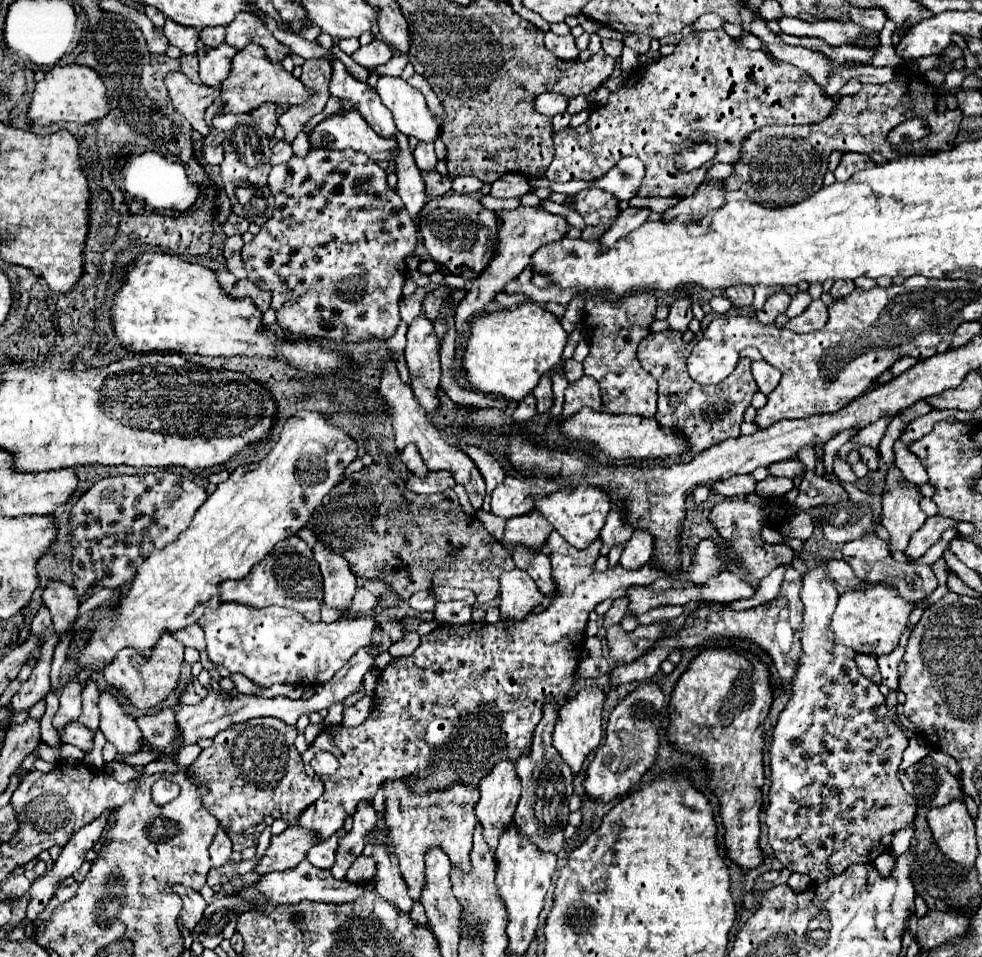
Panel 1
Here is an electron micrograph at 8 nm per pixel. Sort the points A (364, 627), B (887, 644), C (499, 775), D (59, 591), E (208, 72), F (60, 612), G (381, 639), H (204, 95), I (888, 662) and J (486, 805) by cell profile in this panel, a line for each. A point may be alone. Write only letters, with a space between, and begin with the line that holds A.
A
B
C J
D F
E
G
H
I

